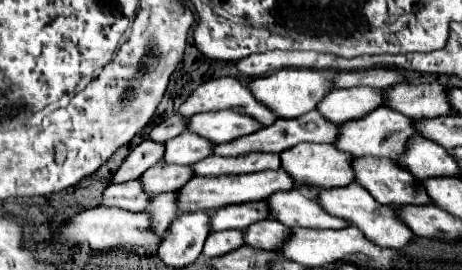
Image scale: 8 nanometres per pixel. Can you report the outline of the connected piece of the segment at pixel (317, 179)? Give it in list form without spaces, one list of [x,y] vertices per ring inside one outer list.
[[[302,143],[302,145],[294,145],[292,149],[282,151],[280,157],[282,157],[282,169],[286,169],[294,177],[300,189],[302,187],[316,187],[316,189],[346,187],[354,181],[354,171],[350,169],[350,161],[354,161],[354,157],[348,153],[342,153],[340,149],[334,149],[334,145]]]

